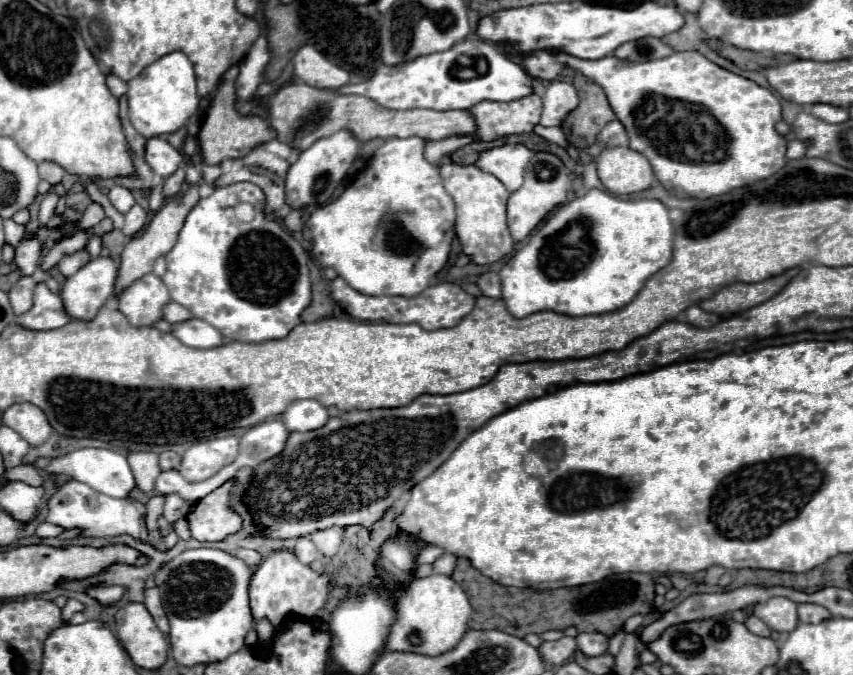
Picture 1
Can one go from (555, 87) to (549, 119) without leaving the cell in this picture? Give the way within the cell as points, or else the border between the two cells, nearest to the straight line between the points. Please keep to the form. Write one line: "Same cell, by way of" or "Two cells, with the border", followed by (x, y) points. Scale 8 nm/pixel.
Same cell, by way of (551, 103)

